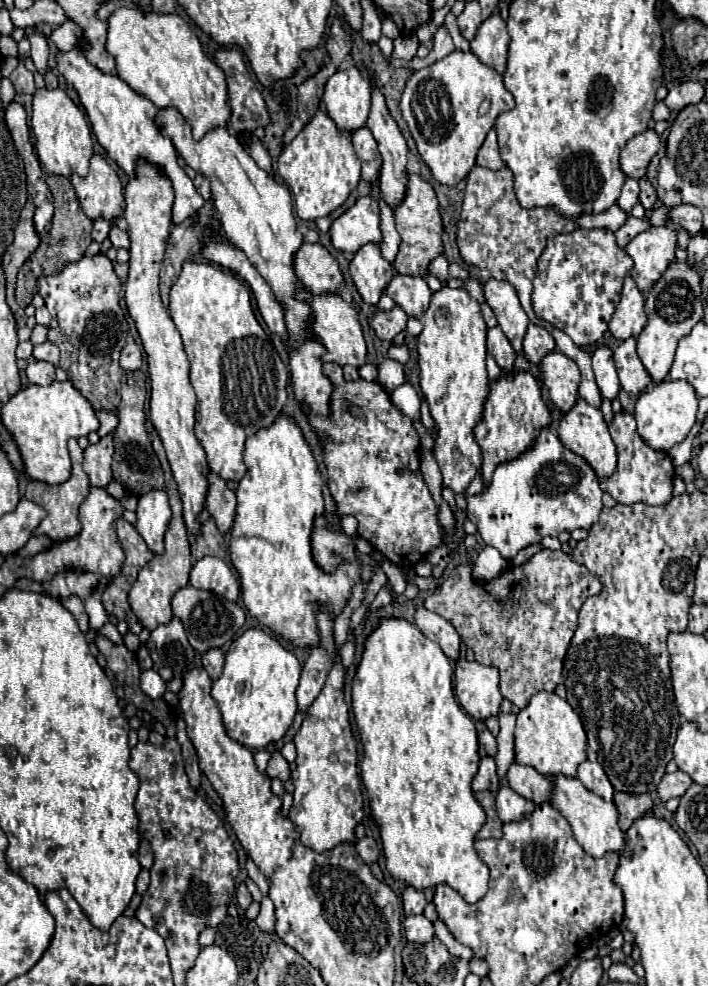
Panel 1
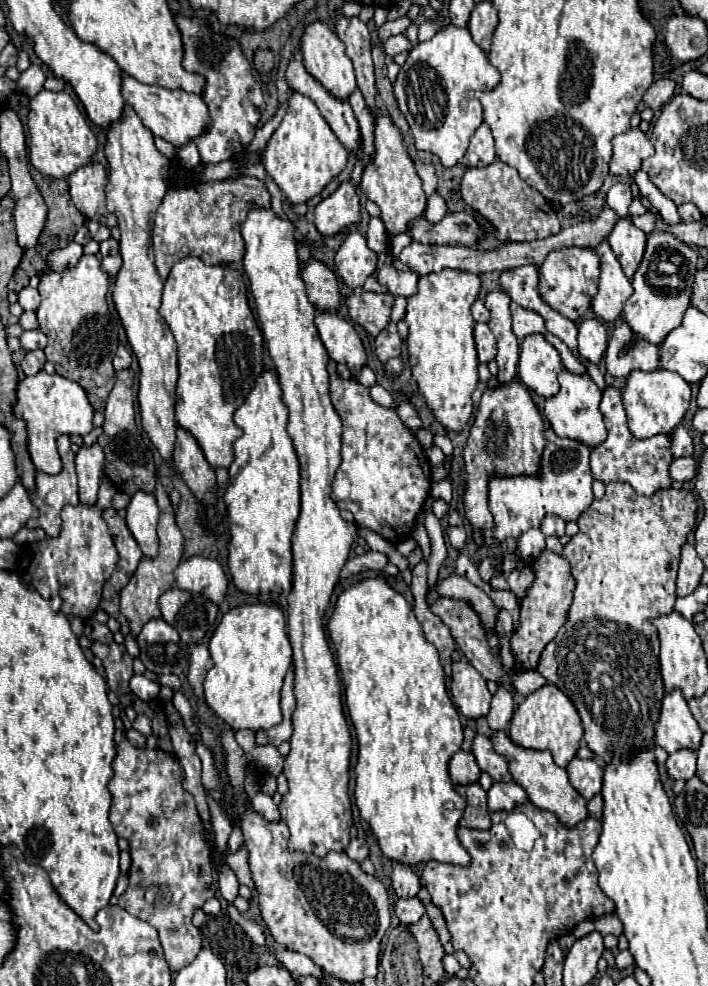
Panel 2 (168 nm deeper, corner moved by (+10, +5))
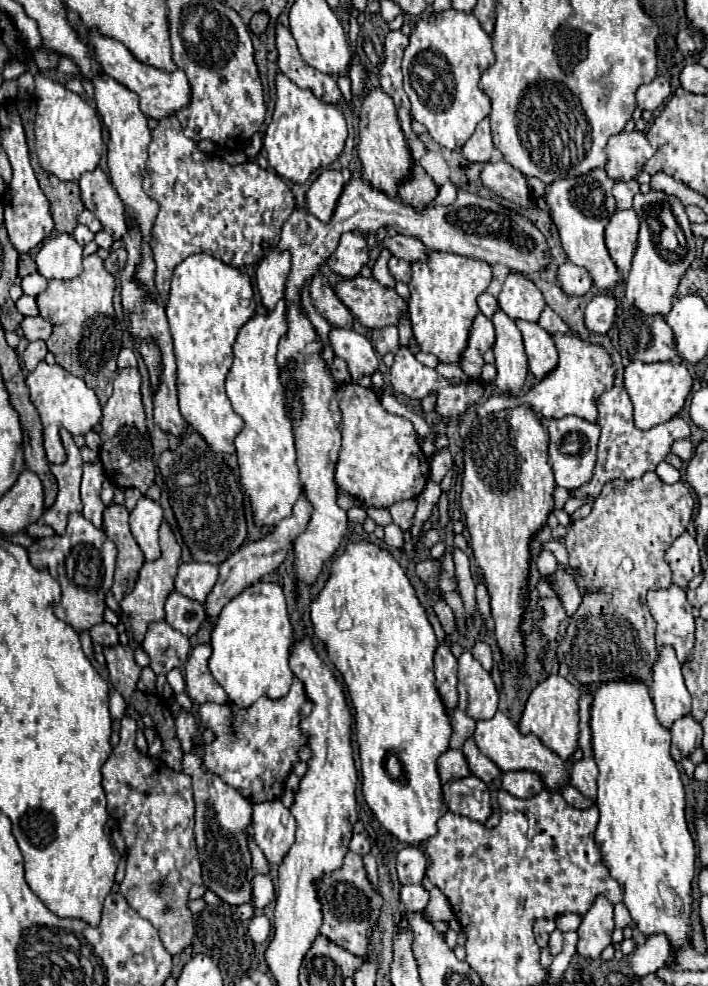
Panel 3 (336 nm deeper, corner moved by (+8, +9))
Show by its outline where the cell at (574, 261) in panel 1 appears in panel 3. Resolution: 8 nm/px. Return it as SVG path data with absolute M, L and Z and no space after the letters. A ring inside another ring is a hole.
M566 261L558 267L556 281L558 281L560 289L570 297L582 297L592 287L592 277L588 275L588 271L584 267L570 263L570 261Z

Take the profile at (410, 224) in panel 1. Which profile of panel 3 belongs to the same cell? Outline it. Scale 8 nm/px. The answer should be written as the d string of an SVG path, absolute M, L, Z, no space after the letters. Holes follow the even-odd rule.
M370 89L362 101L360 111L360 143L358 143L358 157L362 163L364 179L378 191L386 193L388 197L398 197L400 187L410 179L412 171L412 157L406 143L406 137L400 129L396 107L390 95L382 89Z

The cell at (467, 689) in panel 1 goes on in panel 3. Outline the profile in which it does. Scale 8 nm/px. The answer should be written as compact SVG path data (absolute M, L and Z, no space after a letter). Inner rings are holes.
M464 651L458 659L458 709L472 719L492 719L498 709L498 691L488 671Z

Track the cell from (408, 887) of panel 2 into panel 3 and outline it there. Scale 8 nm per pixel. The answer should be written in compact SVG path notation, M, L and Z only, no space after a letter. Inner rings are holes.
M404 847L398 851L396 871L402 885L406 883L420 883L426 871L426 857L418 847Z

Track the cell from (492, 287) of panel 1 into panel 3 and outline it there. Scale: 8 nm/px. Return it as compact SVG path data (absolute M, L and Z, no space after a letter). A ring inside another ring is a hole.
M502 309L494 313L492 323L496 329L494 355L496 355L496 371L498 371L494 385L500 387L504 393L514 393L522 389L528 373L522 333Z

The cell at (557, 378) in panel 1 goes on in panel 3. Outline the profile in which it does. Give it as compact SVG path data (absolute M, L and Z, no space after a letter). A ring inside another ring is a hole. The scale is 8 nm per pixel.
M518 319L518 329L524 337L524 347L528 355L528 369L540 381L558 365L558 353L554 347L554 339L548 331L544 331L538 323L528 323Z

